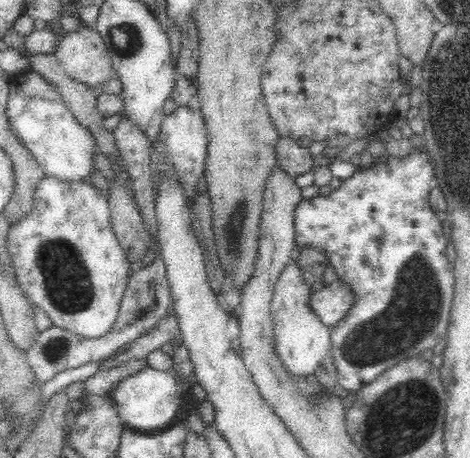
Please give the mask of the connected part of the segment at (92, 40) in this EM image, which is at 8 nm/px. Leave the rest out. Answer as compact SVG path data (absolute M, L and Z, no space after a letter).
M80 24L80 27L72 32L66 31L62 40L57 42L57 48L53 54L68 76L77 83L84 83L93 88L109 80L114 75L114 70L108 57L107 47L95 27L83 24Z

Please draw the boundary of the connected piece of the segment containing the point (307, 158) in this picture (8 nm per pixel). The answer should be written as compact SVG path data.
M279 137L275 157L277 166L292 178L312 170L313 156L308 147L298 145L297 140L290 137Z

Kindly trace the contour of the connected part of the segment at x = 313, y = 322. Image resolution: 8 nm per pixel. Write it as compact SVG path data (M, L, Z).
M291 262L284 268L283 274L279 277L275 287L275 294L271 301L272 323L274 326L275 349L284 365L284 368L292 376L308 376L315 374L320 368L320 364L330 355L330 330L331 328L322 325L322 322L312 307L308 305L310 300L310 283L304 283L300 265L298 262Z

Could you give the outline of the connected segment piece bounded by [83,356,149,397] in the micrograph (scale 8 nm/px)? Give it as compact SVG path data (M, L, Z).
M144 356L144 358L138 358L138 360L124 362L121 367L116 367L115 369L98 370L96 374L93 374L83 382L83 396L94 397L110 394L117 382L146 367L149 366L146 363L146 356Z

